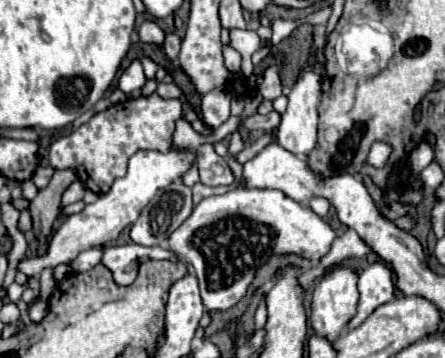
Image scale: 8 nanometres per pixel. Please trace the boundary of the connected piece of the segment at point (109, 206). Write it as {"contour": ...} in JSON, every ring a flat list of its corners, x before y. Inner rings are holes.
{"contour":[[170,149,168,153,158,153,158,151,138,151,130,157,128,163,128,173,126,177,120,177,114,181,108,193,100,195,96,203,86,205,82,213,70,215,62,221,62,225,50,235,46,249,40,249,38,253,28,251,20,261,18,261,18,271,22,271,28,277,40,275,44,269,54,269,62,263,70,263,78,257,78,253,90,249,90,247,100,247,108,241,114,241,120,231,128,225,132,225,142,209,148,205,148,201,154,197,154,193,172,181,180,179,192,165,196,155,188,151,174,151]]}

